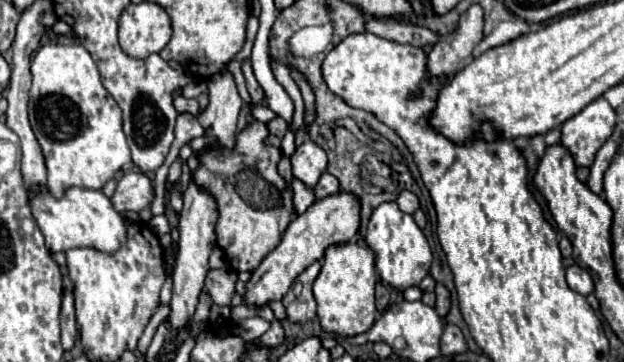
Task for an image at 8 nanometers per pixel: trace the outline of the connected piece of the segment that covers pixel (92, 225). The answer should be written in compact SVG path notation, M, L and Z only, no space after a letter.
M72 187L72 191L66 191L62 199L56 199L44 189L30 197L30 207L52 253L68 251L74 247L90 247L112 255L126 241L126 223L102 191Z

